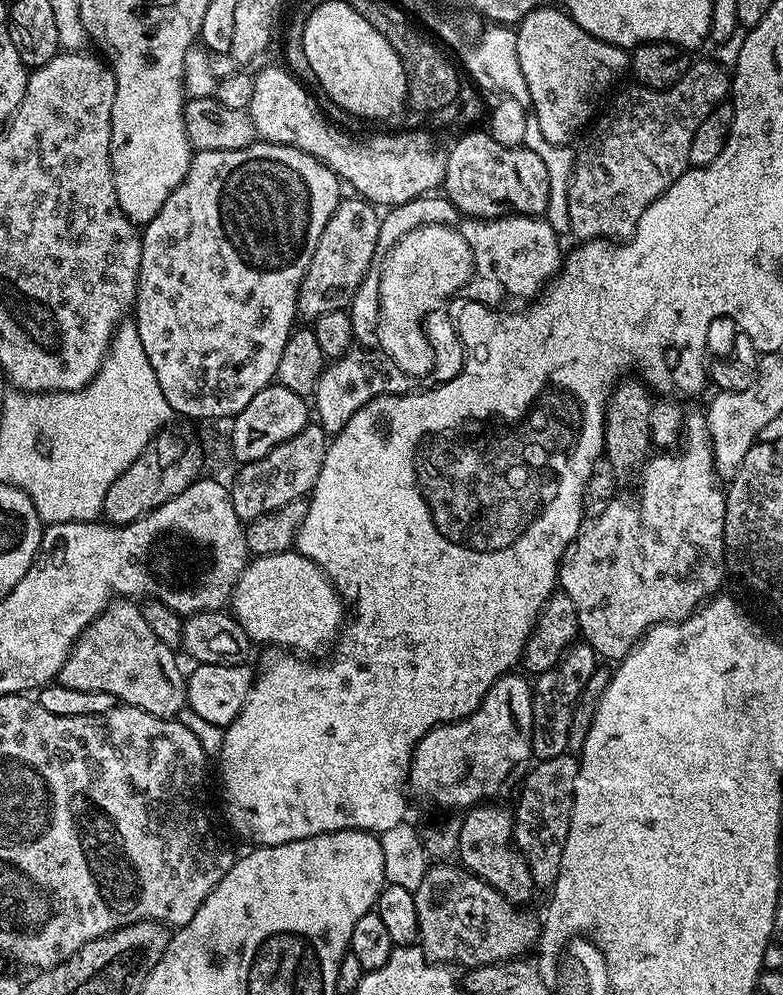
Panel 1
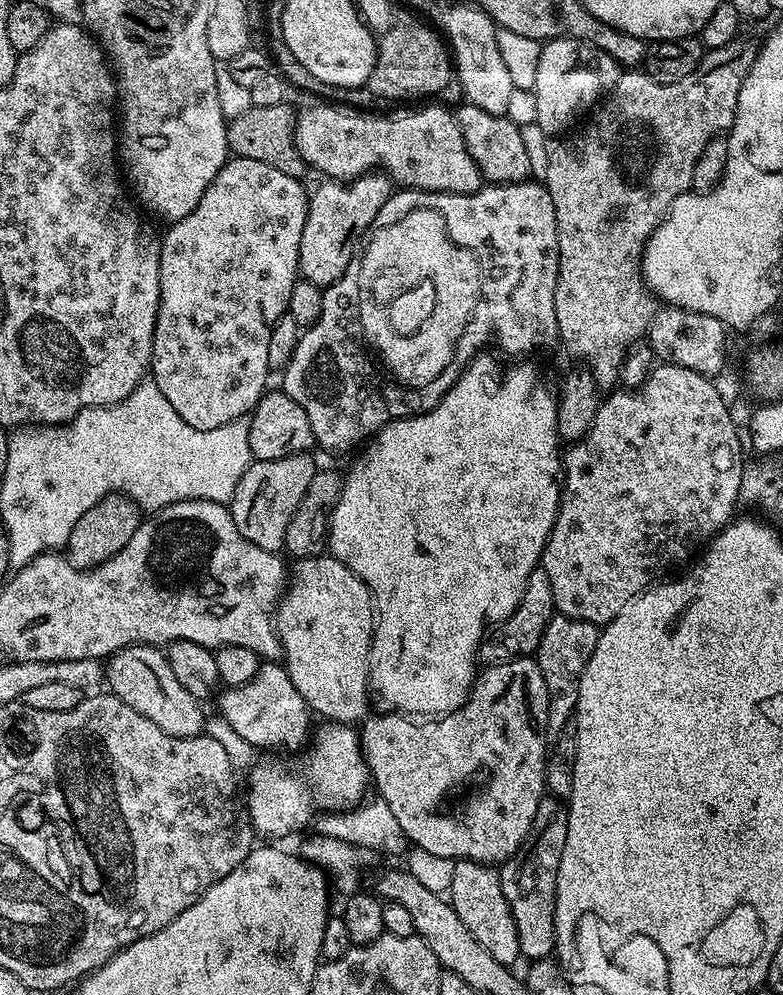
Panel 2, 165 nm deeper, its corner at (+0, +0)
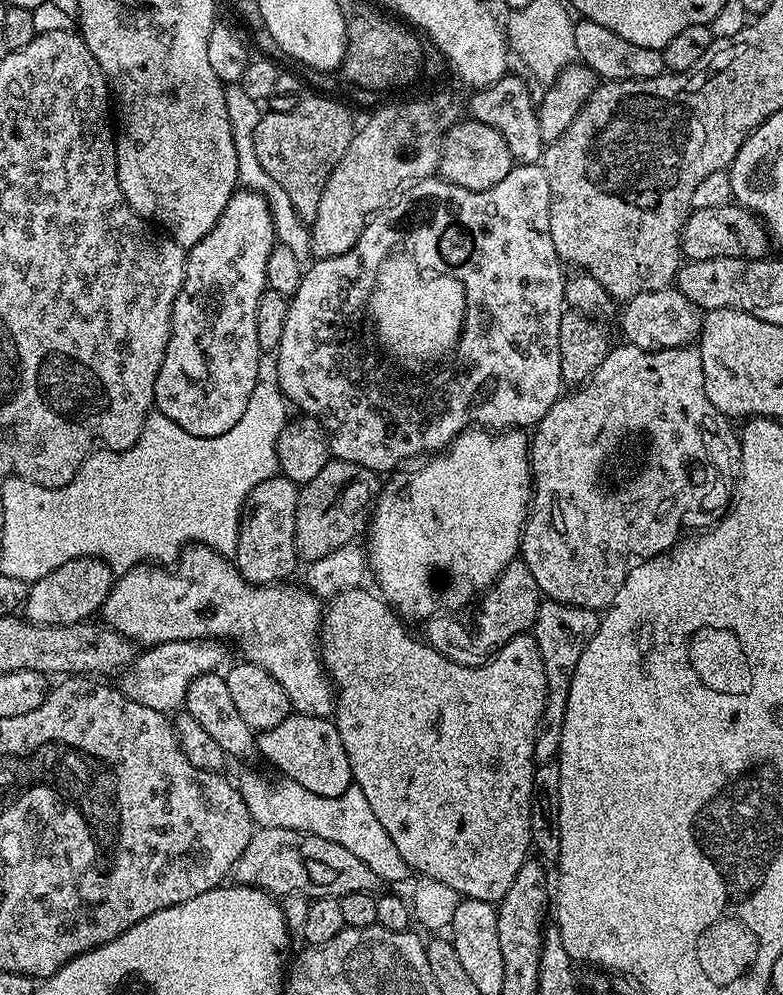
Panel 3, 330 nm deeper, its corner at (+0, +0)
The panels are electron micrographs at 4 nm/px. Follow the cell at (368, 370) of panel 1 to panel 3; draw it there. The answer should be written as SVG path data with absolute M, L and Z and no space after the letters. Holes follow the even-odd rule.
M516 164L510 170L510 174L506 174L506 178L502 178L502 182L498 182L498 186L490 186L490 190L482 190L481 192L475 192L474 190L466 190L465 188L463 188L462 186L458 186L457 184L448 183L448 181L443 178L429 178L427 180L418 180L415 184L405 187L403 191L401 191L399 195L397 195L395 199L393 199L391 203L389 203L387 208L383 209L383 211L373 216L372 219L368 221L367 229L358 238L358 242L354 242L354 246L350 250L346 250L346 254L338 254L334 258L326 258L325 260L316 260L314 266L316 266L316 272L305 271L303 275L301 275L300 277L300 285L298 286L298 290L295 294L292 295L292 297L290 297L288 313L286 314L286 326L282 330L282 342L280 343L280 347L277 348L274 353L274 359L276 359L276 373L274 373L274 379L276 383L279 384L280 391L284 393L285 397L287 397L287 399L291 401L291 403L295 405L295 407L296 404L298 407L300 407L299 411L301 413L313 416L314 419L320 421L320 424L322 425L322 427L324 427L325 432L328 433L328 451L329 453L331 453L333 457L335 457L335 459L345 460L346 462L354 462L358 466L366 466L369 470L371 470L371 472L377 474L384 474L384 471L386 471L387 468L392 468L391 470L396 470L399 469L401 466L407 465L404 464L407 462L407 460L413 459L412 461L415 461L417 458L424 458L427 457L429 454L435 454L447 448L448 445L451 444L452 440L456 436L459 436L461 431L467 429L469 426L479 426L485 430L531 429L546 414L546 410L550 410L550 406L554 406L554 402L560 399L564 388L564 383L562 381L560 370L560 350L558 334L560 334L560 322L562 322L562 318L566 311L566 303L564 300L564 283L566 281L566 273L564 274L563 270L560 269L560 267L562 267L562 261L560 257L557 256L556 251L554 250L554 242L550 238L550 182L546 178L546 170L540 164ZM404 240L406 243L409 244L410 247L412 247L412 249L410 249L410 252L411 255L415 257L413 259L413 267L417 268L419 272L427 273L429 271L428 264L430 267L432 267L430 268L432 270L443 269L440 267L442 267L443 264L445 264L445 266L448 267L445 269L451 270L453 273L458 274L458 278L464 287L466 305L465 327L462 329L461 337L457 343L454 356L457 356L459 364L464 368L465 375L463 376L460 385L458 385L455 388L454 392L451 392L451 390L448 389L446 385L440 384L443 382L444 376L442 373L440 373L441 369L439 367L432 368L427 374L425 374L425 372L423 371L419 371L417 374L409 375L407 379L405 379L405 377L403 375L400 375L399 372L392 371L392 367L389 366L388 362L376 362L376 372L374 372L376 376L372 376L372 378L368 378L368 376L366 376L366 380L362 380L362 382L358 380L358 376L354 376L354 372L352 372L352 368L350 368L350 362L352 362L350 358L354 356L354 352L352 352L352 350L354 350L354 346L352 346L352 342L348 342L348 338L352 338L353 336L353 327L351 326L351 320L354 309L354 297L357 295L357 293L361 294L365 290L374 289L374 287L377 286L380 280L382 264L390 262L390 258L394 258L396 255L399 255L400 253L403 253L405 251ZM444 243L448 243L449 246L452 248L443 248L443 246L440 244ZM456 248L461 248L461 252L459 252L459 250ZM354 378L356 378L356 380L354 380ZM370 388L372 388L372 390L370 390ZM415 456L420 457L415 458Z

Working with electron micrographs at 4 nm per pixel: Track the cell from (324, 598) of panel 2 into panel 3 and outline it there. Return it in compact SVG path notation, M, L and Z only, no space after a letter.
M361 586L351 588L345 592L340 592L336 596L331 597L327 601L326 607L322 612L322 627L320 630L320 659L324 661L325 669L334 685L334 723L338 734L342 738L342 746L346 750L346 758L350 762L350 770L355 787L362 790L362 794L366 794L366 802L370 802L370 810L374 810L378 822L382 822L382 827L386 829L386 834L390 834L390 842L394 842L394 846L398 846L398 854L402 854L402 858L408 864L409 869L413 873L420 876L429 876L438 882L446 882L446 886L450 886L450 890L454 890L461 898L469 900L481 900L487 904L496 904L506 894L506 890L510 890L510 886L514 882L514 878L518 874L518 870L524 865L525 860L529 859L530 849L532 848L532 783L534 771L534 742L536 734L540 731L540 721L544 718L544 703L548 701L548 687L546 686L546 670L542 666L542 650L538 650L538 642L536 637L531 634L516 636L510 642L506 642L500 648L497 648L494 655L485 660L483 664L479 664L476 668L470 666L462 666L453 660L447 660L442 654L438 654L438 650L434 650L423 639L411 636L404 627L405 621L394 611L391 604L387 600L381 598L375 591L367 592L367 587Z

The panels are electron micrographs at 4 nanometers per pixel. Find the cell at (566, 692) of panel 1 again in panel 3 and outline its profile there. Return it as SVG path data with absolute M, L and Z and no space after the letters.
M545 599L540 605L530 632L536 637L538 650L542 650L548 701L544 703L544 718L540 721L540 731L534 742L534 761L537 765L551 764L560 755L560 731L564 725L570 682L574 678L574 670L578 670L578 661L582 659L586 646L590 646L590 638L594 638L599 625L600 616L591 608L579 608L549 599Z

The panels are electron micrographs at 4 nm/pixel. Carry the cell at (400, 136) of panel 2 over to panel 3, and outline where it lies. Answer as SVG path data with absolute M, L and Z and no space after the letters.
M471 118L461 119L452 125L444 145L440 151L439 175L450 184L457 184L466 190L481 192L490 190L490 186L498 186L506 174L514 167L510 154L510 146L506 146L506 138L494 130L494 126L486 126Z

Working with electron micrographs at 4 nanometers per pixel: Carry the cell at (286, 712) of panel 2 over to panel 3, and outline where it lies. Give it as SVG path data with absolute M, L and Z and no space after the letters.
M290 714L285 720L278 722L278 726L259 733L256 736L256 746L259 755L264 755L280 771L277 773L281 777L298 782L298 786L306 786L306 790L314 794L334 798L353 787L350 762L346 758L342 738L331 719Z

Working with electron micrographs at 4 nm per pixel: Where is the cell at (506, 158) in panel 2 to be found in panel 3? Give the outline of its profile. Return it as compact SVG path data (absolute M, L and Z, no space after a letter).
M514 75L503 76L485 88L477 88L471 93L472 101L468 108L471 119L482 122L486 126L494 126L502 138L506 138L506 146L510 146L510 154L516 164L540 164L544 155L546 142L542 138L542 130L538 127L538 105L530 100L530 92L526 82Z

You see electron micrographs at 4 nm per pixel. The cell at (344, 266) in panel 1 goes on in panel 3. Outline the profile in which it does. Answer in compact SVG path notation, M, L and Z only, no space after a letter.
M436 92L425 100L408 100L405 104L388 104L385 108L379 108L371 113L373 116L361 128L359 125L353 131L350 146L346 146L346 154L342 154L338 166L334 166L326 182L326 190L322 190L318 214L310 221L311 255L316 260L346 254L346 250L350 250L367 229L368 221L387 208L401 189L415 184L418 180L435 177L440 166L440 151L444 138L462 116L455 98L448 92Z

